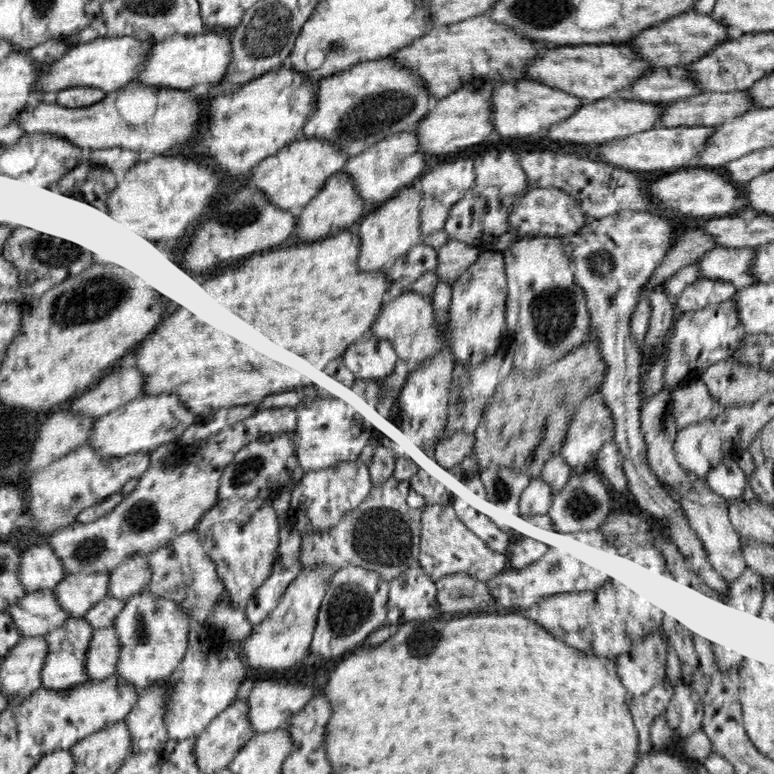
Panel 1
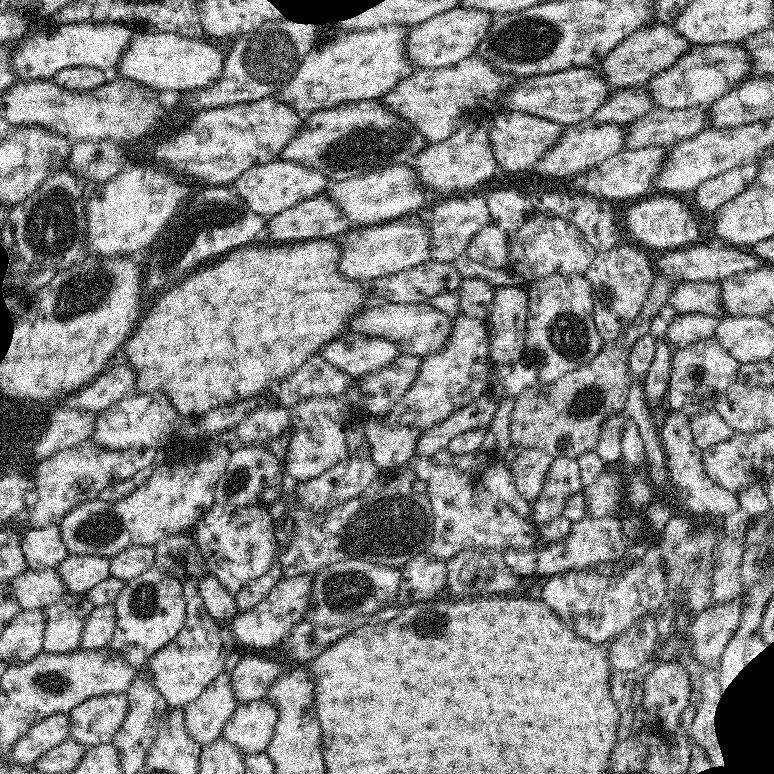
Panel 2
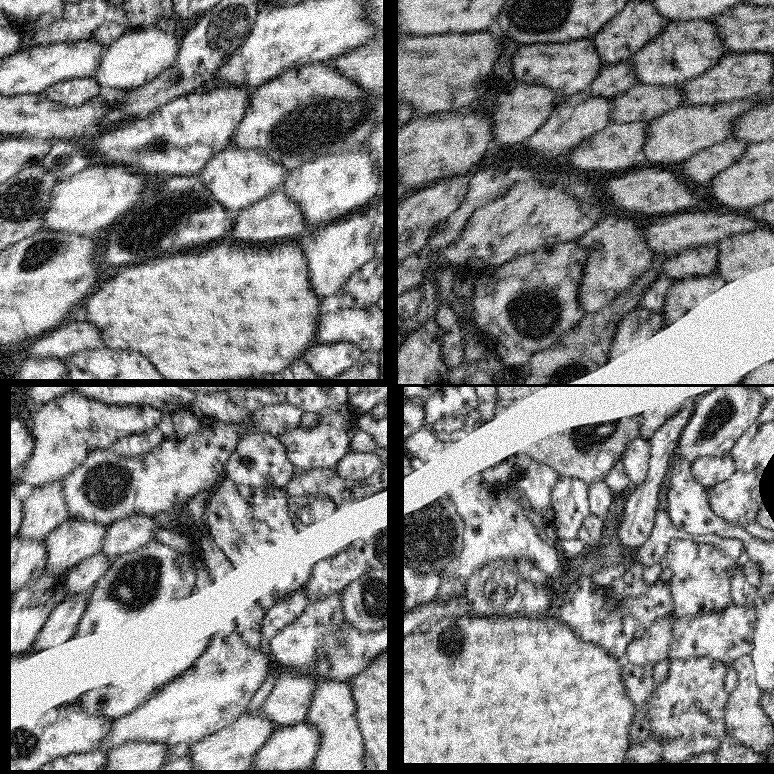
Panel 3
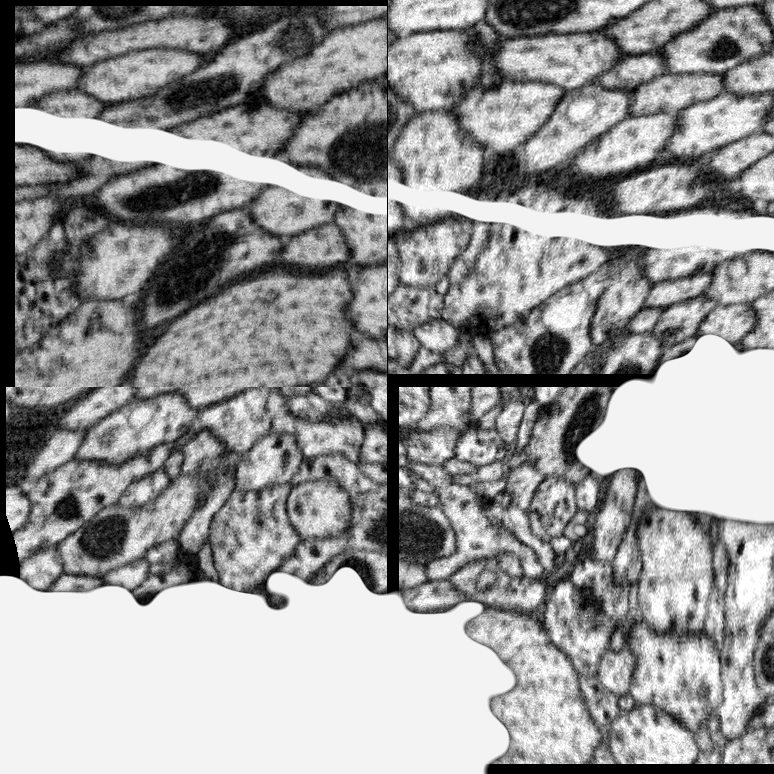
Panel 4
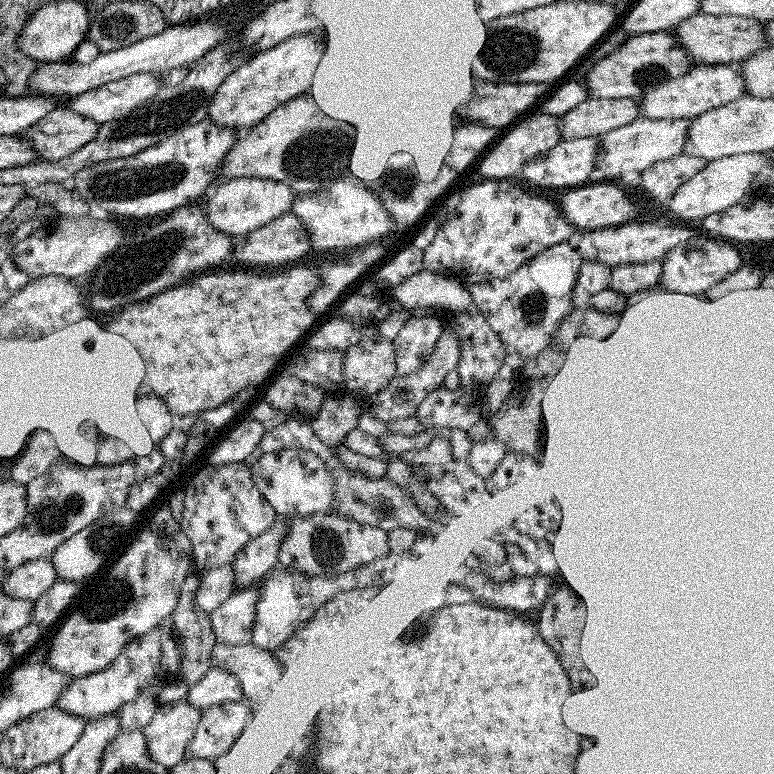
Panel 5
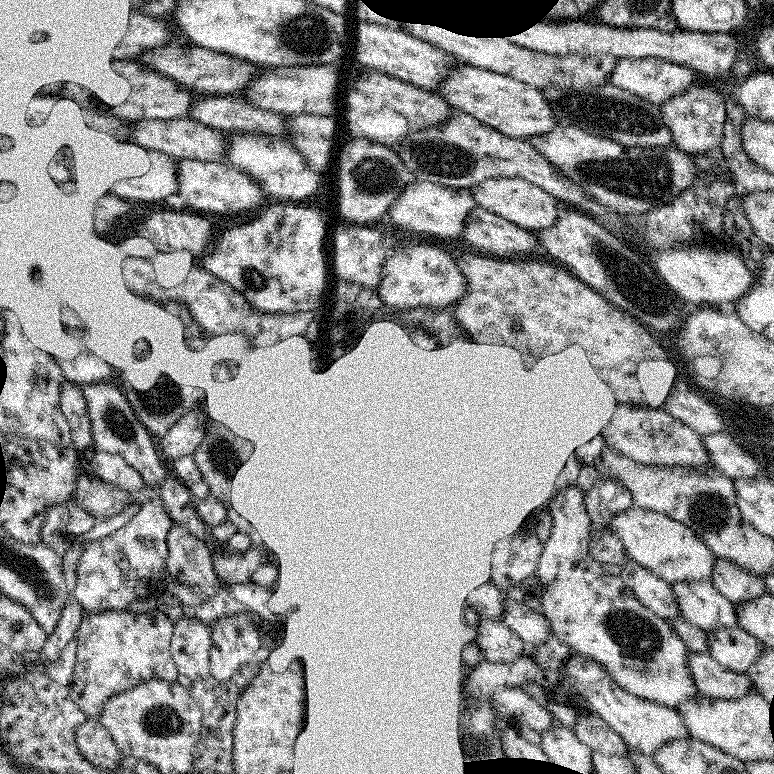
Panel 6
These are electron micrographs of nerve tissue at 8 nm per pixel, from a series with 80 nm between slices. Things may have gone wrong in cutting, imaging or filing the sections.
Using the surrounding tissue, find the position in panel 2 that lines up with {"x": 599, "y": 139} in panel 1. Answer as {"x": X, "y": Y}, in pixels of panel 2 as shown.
{"x": 593, "y": 165}

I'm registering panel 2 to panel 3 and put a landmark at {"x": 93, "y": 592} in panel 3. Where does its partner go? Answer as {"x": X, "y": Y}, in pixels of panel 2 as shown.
{"x": 108, "y": 611}

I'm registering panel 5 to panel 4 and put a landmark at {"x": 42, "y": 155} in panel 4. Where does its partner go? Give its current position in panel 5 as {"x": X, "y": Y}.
{"x": 40, "y": 144}

